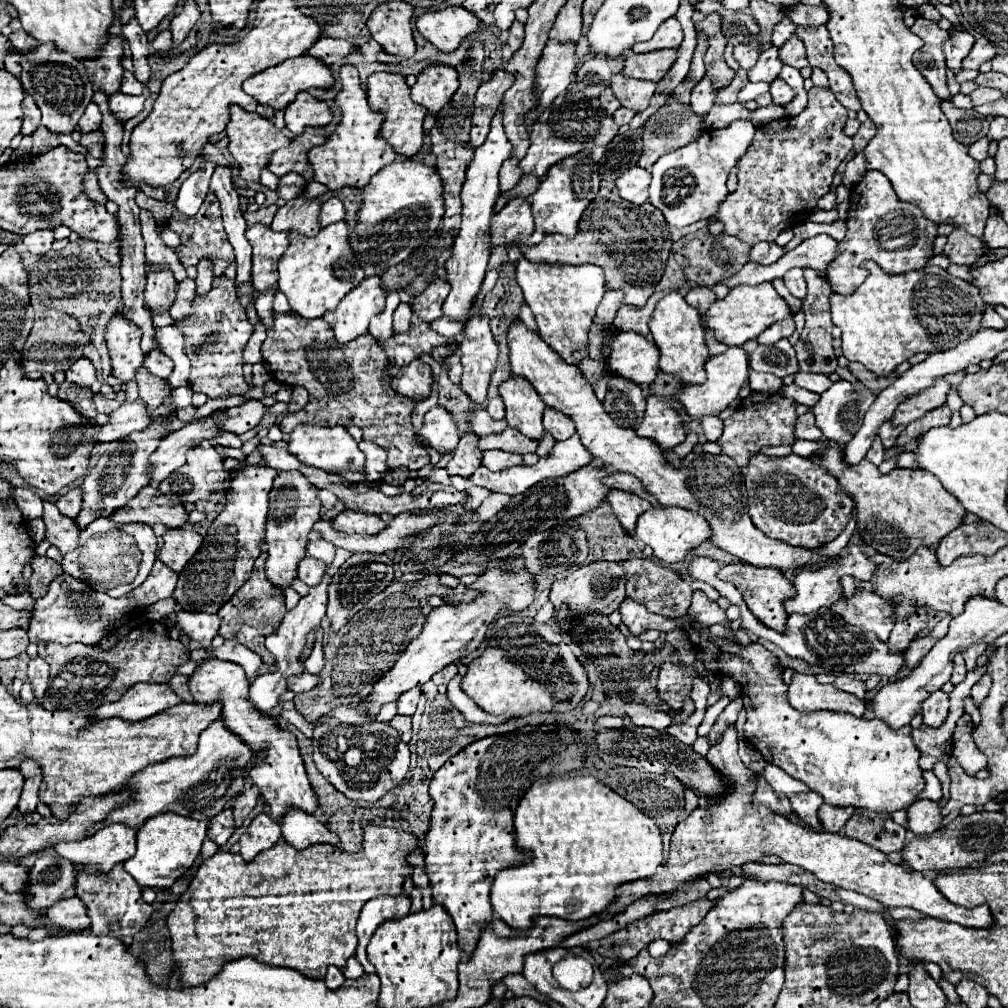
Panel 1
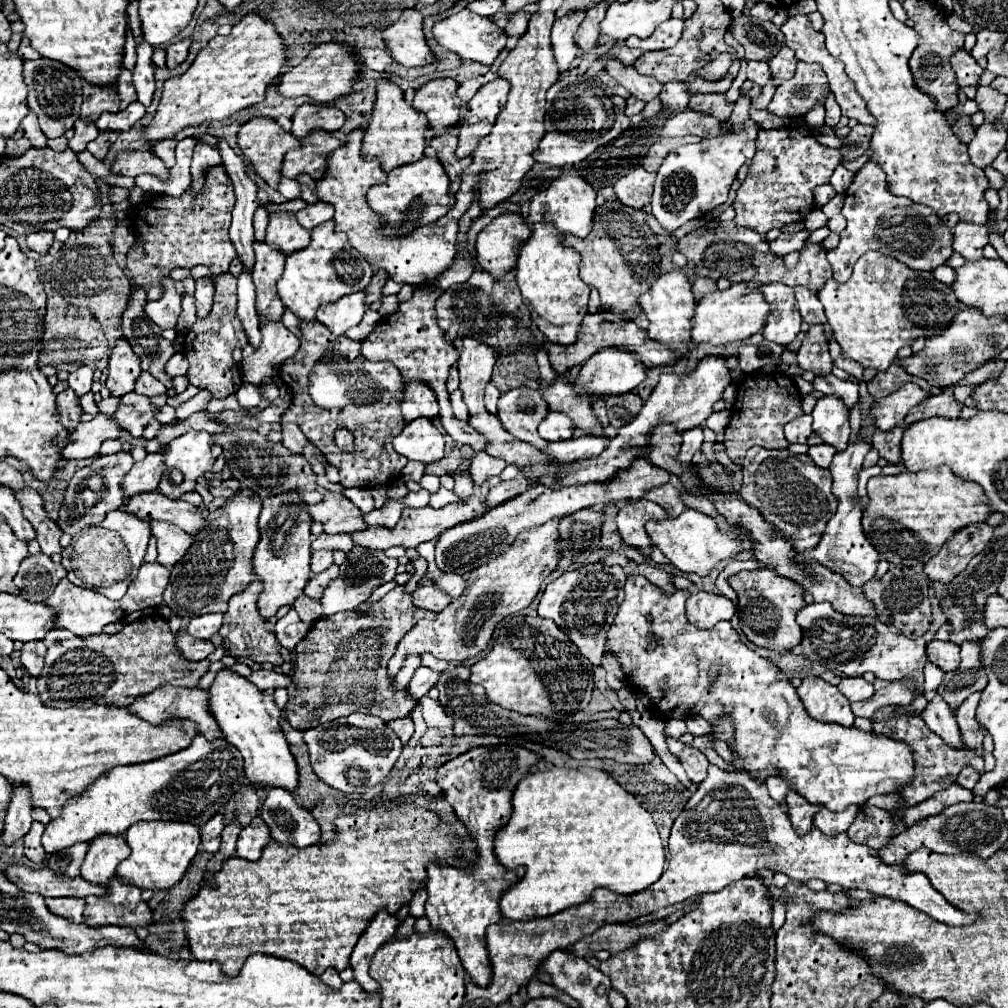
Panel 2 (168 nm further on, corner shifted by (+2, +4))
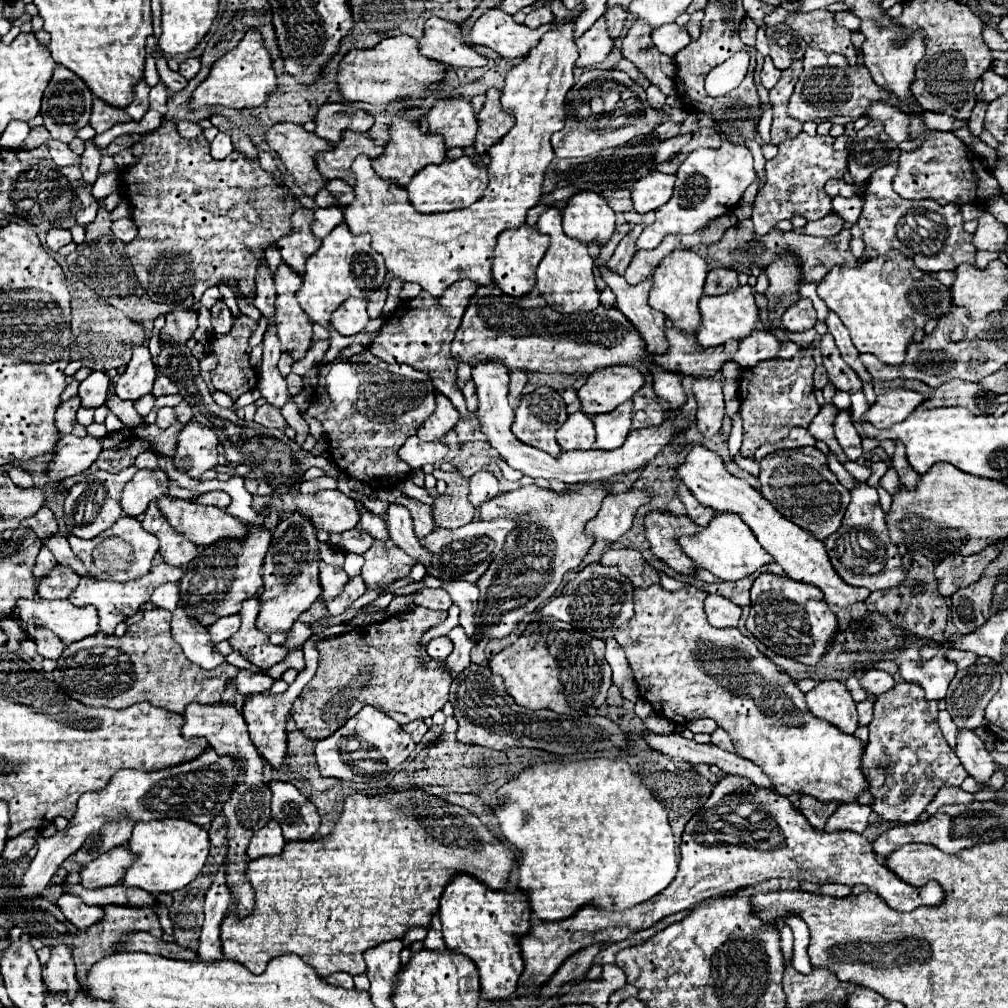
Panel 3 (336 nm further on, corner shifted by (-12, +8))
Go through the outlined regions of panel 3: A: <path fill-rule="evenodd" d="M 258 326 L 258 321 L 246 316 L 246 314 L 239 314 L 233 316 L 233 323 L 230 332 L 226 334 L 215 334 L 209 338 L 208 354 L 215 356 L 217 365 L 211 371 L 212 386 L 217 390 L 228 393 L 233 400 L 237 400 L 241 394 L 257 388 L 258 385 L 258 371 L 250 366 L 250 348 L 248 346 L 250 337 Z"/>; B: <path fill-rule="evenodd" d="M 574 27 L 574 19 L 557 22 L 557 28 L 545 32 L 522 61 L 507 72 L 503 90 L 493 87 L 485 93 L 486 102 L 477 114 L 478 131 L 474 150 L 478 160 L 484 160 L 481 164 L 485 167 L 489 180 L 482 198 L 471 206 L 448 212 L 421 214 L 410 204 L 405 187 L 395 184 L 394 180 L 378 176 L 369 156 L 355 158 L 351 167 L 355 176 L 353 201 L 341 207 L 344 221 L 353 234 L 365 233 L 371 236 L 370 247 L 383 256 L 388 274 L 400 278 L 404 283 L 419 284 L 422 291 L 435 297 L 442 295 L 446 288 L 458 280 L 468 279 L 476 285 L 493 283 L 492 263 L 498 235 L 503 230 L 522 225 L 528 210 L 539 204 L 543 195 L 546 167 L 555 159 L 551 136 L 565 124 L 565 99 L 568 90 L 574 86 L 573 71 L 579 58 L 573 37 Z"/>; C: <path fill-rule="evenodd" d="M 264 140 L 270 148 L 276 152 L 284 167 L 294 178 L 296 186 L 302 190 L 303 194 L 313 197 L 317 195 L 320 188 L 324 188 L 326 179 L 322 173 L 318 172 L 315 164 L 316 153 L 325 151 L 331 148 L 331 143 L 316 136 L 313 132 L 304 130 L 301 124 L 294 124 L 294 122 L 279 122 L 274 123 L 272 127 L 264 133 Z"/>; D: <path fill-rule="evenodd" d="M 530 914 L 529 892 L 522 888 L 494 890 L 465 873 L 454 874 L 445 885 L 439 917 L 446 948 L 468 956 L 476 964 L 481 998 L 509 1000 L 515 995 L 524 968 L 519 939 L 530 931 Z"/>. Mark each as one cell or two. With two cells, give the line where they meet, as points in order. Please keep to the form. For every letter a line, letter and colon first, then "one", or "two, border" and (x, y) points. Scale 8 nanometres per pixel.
A: one
B: two, border (502, 90), (500, 103), (512, 114), (514, 122), (489, 149), (488, 162), (484, 166)
C: one
D: one

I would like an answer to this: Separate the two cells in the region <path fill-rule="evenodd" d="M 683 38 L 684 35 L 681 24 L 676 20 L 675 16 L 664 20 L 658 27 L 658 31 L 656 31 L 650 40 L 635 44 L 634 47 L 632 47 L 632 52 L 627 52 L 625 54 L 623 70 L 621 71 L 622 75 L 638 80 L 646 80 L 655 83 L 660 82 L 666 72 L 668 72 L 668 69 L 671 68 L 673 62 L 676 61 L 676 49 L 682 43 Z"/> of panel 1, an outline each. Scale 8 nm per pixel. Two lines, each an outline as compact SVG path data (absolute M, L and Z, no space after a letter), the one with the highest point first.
M675 16L664 20L658 27L658 31L645 42L640 42L632 47L635 54L652 52L653 50L665 49L667 51L676 51L684 38L680 22Z
M665 49L639 54L627 52L621 73L629 78L658 83L671 68L676 58L676 51Z

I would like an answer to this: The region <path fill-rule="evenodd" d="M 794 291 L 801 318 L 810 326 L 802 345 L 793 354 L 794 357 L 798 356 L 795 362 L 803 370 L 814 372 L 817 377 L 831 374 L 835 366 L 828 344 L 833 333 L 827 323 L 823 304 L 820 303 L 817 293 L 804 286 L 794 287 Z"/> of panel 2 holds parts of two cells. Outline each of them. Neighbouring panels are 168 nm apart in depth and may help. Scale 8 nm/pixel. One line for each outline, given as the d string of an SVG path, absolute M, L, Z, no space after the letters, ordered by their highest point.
M804 286L794 287L794 291L803 322L808 323L809 326L822 324L826 341L830 342L833 338L833 333L831 333L823 304L820 303L817 293L804 288Z
M822 324L810 326L805 333L801 346L793 356L798 356L795 362L800 368L814 372L817 377L832 373L833 359L828 351L829 342L826 341Z

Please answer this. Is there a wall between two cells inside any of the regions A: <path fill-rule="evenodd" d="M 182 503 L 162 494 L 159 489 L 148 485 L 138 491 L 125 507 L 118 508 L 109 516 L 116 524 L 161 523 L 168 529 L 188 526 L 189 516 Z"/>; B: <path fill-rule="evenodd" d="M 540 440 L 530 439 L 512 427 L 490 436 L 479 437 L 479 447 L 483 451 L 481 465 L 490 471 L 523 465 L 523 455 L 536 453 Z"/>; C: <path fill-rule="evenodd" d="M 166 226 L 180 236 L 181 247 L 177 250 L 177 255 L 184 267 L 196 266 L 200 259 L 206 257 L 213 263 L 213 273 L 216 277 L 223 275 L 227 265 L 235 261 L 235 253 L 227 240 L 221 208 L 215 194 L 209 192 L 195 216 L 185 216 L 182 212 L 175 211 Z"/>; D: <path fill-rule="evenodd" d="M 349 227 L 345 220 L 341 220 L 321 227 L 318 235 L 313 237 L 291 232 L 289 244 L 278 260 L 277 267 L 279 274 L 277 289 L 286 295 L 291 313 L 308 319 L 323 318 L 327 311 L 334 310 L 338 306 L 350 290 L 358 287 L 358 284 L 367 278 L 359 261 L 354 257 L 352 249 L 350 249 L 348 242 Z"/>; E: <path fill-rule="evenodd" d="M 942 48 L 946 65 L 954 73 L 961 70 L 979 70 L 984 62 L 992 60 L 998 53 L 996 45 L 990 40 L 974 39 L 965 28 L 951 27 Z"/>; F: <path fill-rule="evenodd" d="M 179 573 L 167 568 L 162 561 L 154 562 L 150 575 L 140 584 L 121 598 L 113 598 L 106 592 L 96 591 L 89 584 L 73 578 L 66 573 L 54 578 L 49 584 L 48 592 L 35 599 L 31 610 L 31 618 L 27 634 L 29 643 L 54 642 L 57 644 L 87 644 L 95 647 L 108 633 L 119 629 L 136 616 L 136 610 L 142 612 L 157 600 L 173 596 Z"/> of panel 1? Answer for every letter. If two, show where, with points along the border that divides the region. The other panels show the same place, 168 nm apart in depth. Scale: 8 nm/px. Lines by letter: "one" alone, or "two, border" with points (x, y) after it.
A: one
B: two, border (483, 451), (495, 448), (522, 455)
C: one
D: one
E: two, border (975, 39), (973, 46), (960, 64), (961, 69)
F: one

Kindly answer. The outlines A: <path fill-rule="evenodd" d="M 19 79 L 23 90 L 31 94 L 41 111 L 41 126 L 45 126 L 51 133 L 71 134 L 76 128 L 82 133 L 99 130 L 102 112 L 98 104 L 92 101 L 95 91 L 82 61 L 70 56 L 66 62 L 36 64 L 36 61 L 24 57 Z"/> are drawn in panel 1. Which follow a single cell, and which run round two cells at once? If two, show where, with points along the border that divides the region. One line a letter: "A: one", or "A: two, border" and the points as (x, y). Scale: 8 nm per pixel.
A: two, border (91, 101), (79, 117), (76, 125), (78, 127)

